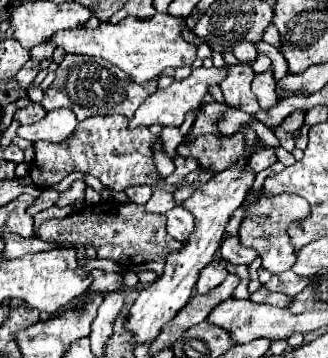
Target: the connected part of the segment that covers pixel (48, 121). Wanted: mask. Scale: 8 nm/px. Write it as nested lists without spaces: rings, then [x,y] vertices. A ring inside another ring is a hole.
[[[58,108],[54,112],[48,112],[40,122],[30,124],[30,126],[20,126],[18,128],[18,136],[28,140],[28,142],[62,142],[66,140],[74,128],[76,128],[78,120],[74,116],[74,112],[70,112],[68,108]]]

